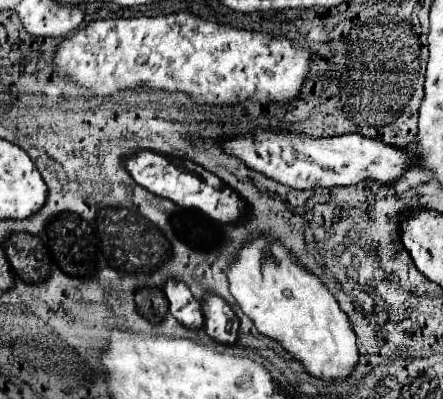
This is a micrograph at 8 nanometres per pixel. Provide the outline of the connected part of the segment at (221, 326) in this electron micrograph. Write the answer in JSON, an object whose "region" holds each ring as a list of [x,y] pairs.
{"region":[[[207,296],[203,302],[205,332],[219,344],[237,344],[239,318],[233,308],[219,296]]]}

